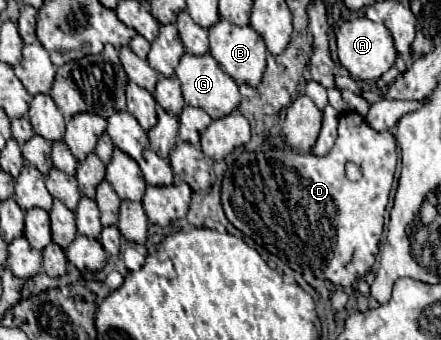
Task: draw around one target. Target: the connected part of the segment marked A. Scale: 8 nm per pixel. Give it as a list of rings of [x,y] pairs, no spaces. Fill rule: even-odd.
[[[365,16],[347,20],[339,26],[337,54],[339,54],[339,62],[349,70],[349,74],[359,80],[379,80],[381,74],[385,74],[395,64],[395,56],[397,56],[391,32],[383,24],[371,22]]]

